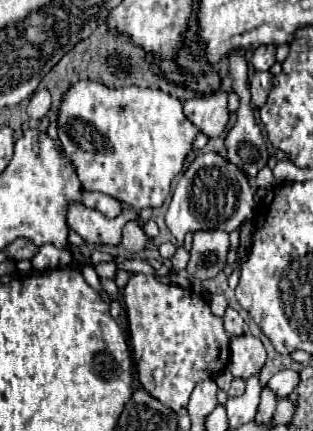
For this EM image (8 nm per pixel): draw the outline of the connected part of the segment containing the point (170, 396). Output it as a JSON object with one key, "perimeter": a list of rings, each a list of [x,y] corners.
{"perimeter":[[[131,276],[123,298],[139,382],[153,398],[179,412],[197,384],[217,378],[227,368],[231,336],[203,296],[177,284],[161,284],[155,276]]]}

